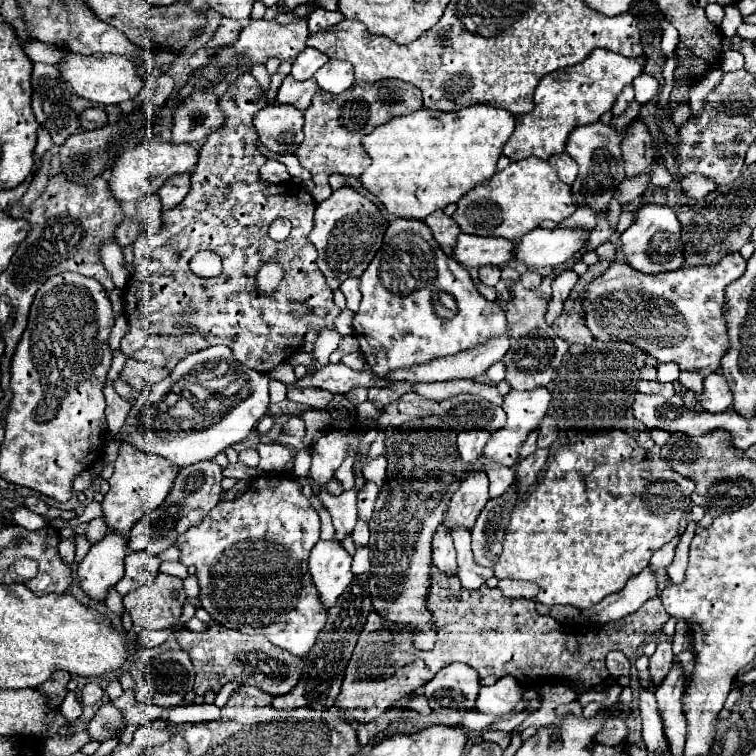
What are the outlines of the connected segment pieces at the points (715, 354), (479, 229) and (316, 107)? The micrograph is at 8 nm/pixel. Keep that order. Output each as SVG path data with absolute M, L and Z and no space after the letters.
M739 252L727 254L713 266L695 266L675 272L641 274L627 262L611 262L611 266L585 286L583 310L585 324L593 338L601 342L629 342L659 364L675 362L679 370L693 370L701 376L709 376L719 370L721 358L727 350L727 326L725 326L725 288L745 274L745 258Z
M529 156L525 160L509 164L501 172L495 172L489 182L479 182L469 194L459 200L453 220L465 234L501 236L519 242L529 230L537 228L541 220L553 220L559 224L575 210L577 202L573 202L571 186L557 178L557 172L553 166L549 166L549 162Z
M387 80L381 82L355 82L353 88L345 90L343 94L329 94L319 90L311 106L305 110L305 140L297 148L297 158L303 168L307 168L311 174L325 174L322 180L314 176L317 186L327 186L329 196L333 190L327 178L331 174L345 174L345 176L359 176L361 170L365 170L371 162L371 158L365 154L361 140L365 134L373 132L379 124L403 116L415 110L421 110L421 92L415 86L409 86L405 82L387 84Z

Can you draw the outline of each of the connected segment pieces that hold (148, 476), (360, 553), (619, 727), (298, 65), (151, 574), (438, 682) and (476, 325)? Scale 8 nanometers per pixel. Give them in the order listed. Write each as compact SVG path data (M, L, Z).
M121 446L119 456L115 460L113 476L109 478L109 492L103 498L103 518L109 530L113 532L129 532L135 522L147 512L155 510L165 496L173 488L173 480L177 476L177 468L171 466L165 458L149 456L133 446Z
M357 548L355 556L353 556L351 570L353 570L355 576L369 574L369 548Z
M611 718L611 722L605 722L605 726L601 728L601 734L597 734L597 742L607 746L617 746L625 738L627 738L627 726L621 718Z
M305 48L293 62L293 70L291 70L291 76L295 80L309 80L313 78L313 74L329 60L327 54L321 54L319 50L313 50L313 48Z
M145 550L127 554L127 558L125 558L125 576L115 586L115 590L121 596L125 596L131 590L139 588L141 584L153 582L153 578L159 574L159 564L161 564L161 560L155 554L149 554Z
M449 664L425 684L423 696L433 710L467 710L475 704L479 688L479 676L471 666Z
M395 218L389 222L381 250L359 278L359 290L363 300L353 318L353 332L379 378L397 368L457 354L507 330L501 306L477 292L469 272L443 254L423 220Z

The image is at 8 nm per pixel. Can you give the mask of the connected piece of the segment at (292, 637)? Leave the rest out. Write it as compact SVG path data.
M259 476L241 498L219 502L199 526L189 528L181 536L177 546L181 550L181 564L197 568L201 588L199 600L215 622L237 628L243 634L263 634L277 648L303 658L315 644L317 634L323 630L327 620L327 612L319 602L307 568L309 552L317 542L319 516L301 494L301 486L291 476Z

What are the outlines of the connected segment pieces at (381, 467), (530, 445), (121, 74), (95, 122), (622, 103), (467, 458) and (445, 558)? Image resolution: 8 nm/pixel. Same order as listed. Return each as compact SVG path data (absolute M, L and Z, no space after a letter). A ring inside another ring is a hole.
M377 456L375 460L369 460L363 466L363 476L365 476L365 480L371 480L377 486L383 486L385 484L385 470L387 470L385 456Z
M533 430L528 439L523 443L520 450L519 461L525 459L527 456L533 454L537 450L537 430Z
M71 52L59 64L59 72L81 98L95 104L121 104L137 98L137 94L143 88L143 76L139 74L133 60L127 60L125 56L117 56L117 54L81 56Z
M87 108L79 116L83 130L97 130L99 126L107 124L107 114L101 108Z
M627 86L619 96L617 96L617 102L615 102L615 106L611 108L613 110L613 116L619 116L625 108L627 108L627 104L633 100L633 86Z
M469 430L469 432L459 432L457 436L457 446L459 446L459 454L463 458L463 462L473 462L481 456L483 446L489 440L489 432L485 430Z
M439 526L435 538L433 538L433 564L437 570L441 570L441 574L449 574L449 576L457 576L459 568L457 568L457 558L455 558L455 548L453 548L453 538L451 534Z

